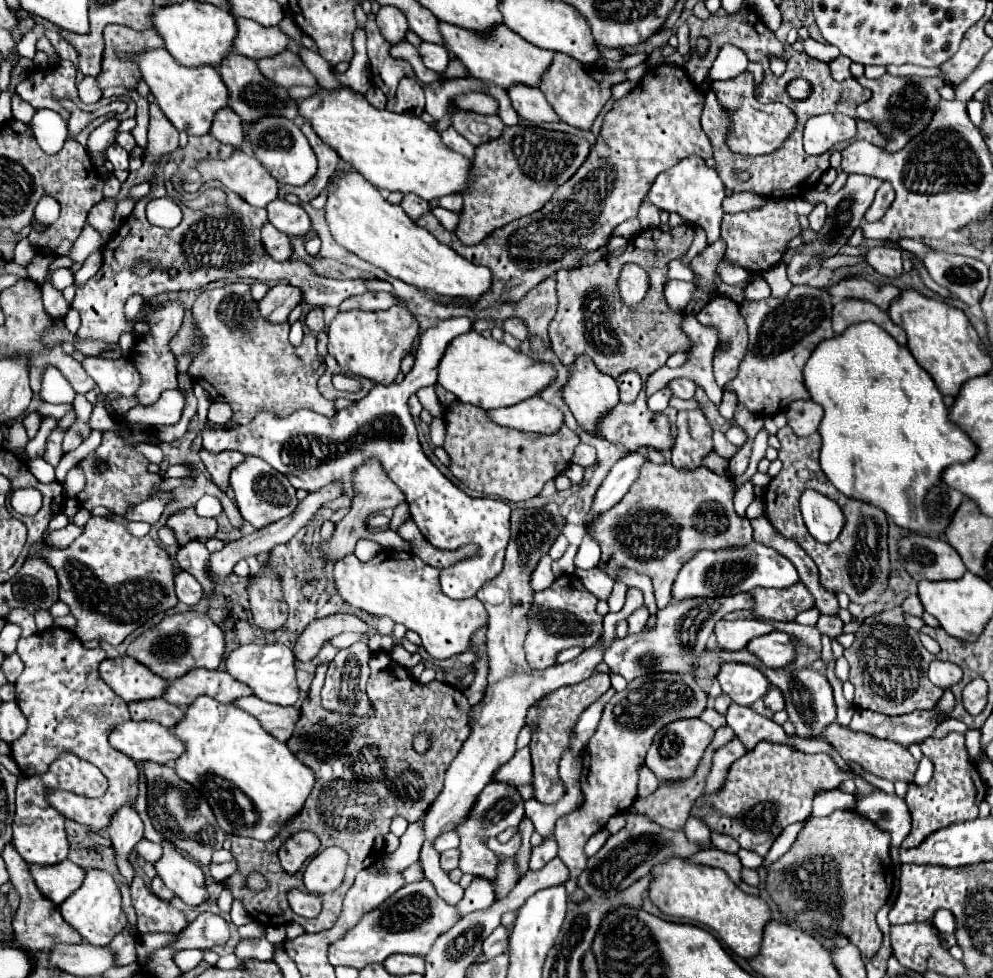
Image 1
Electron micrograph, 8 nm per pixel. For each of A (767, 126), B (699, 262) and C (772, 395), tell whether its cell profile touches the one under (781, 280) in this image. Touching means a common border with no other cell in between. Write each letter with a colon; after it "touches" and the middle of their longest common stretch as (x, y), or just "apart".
A: apart
B: apart
C: touches (778, 297)

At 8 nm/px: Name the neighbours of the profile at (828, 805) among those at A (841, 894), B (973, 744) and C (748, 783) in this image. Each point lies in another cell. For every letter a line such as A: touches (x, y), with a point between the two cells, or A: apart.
A: touches (831, 812)
B: apart
C: touches (816, 792)

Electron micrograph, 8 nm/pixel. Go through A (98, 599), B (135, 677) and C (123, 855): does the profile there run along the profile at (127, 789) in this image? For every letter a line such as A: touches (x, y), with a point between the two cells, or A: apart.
A: touches (77, 636)
B: touches (107, 683)
C: touches (115, 811)

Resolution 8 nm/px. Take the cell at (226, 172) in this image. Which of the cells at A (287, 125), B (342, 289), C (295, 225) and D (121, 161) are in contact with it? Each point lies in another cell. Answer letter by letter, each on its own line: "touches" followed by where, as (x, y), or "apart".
A: touches (261, 164)
B: touches (244, 199)
C: touches (271, 201)
D: apart

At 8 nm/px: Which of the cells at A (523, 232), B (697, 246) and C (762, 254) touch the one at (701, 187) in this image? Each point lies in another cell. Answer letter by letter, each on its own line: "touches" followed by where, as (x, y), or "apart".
A: touches (671, 167)
B: touches (702, 228)
C: touches (720, 225)

